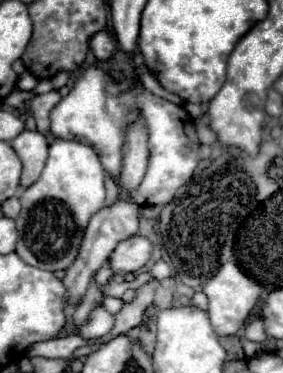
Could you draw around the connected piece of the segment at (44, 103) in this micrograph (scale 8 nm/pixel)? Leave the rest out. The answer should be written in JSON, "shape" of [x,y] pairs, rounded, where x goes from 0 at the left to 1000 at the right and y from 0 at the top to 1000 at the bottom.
{"shape":[[[184,241],[184,247],[170,247],[170,252],[134,252],[134,257],[120,257],[120,263],[106,268],[106,295],[113,295],[113,311],[120,311],[120,322],[127,322],[127,343],[134,343],[148,359],[163,359],[163,354],[177,349],[177,322],[170,322],[170,311],[177,311],[184,290],[191,290],[212,268],[219,268],[219,257],[212,257],[198,241]]]}

